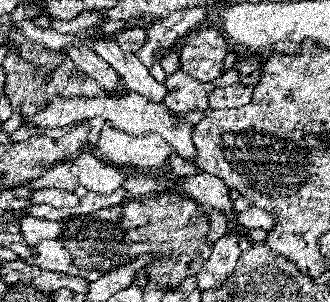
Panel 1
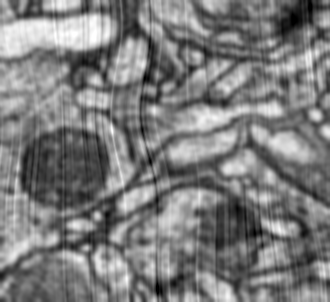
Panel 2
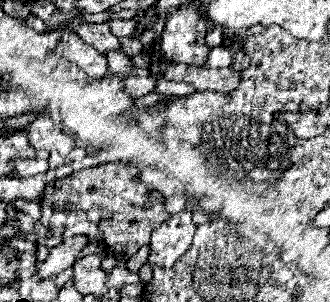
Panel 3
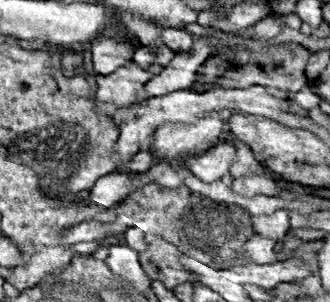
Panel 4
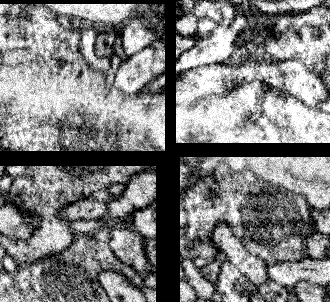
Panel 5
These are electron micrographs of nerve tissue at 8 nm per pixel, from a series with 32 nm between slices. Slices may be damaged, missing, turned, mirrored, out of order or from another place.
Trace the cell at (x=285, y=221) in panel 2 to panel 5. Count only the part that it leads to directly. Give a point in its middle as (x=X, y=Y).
(x=327, y=223)

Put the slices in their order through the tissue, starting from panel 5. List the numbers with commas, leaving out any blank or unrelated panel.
5, 4, 1, 2, 3

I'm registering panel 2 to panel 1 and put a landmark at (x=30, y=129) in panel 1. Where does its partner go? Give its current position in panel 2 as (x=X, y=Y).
(x=296, y=120)

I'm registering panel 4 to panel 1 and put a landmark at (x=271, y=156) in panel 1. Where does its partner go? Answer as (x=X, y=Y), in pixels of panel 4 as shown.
(x=41, y=152)

